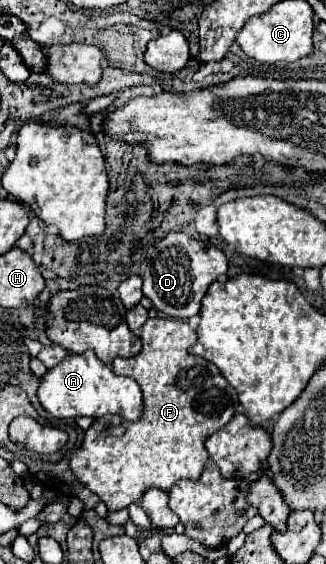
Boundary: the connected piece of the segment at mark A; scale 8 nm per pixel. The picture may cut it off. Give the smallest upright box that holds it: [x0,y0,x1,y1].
[38,350,142,422]

